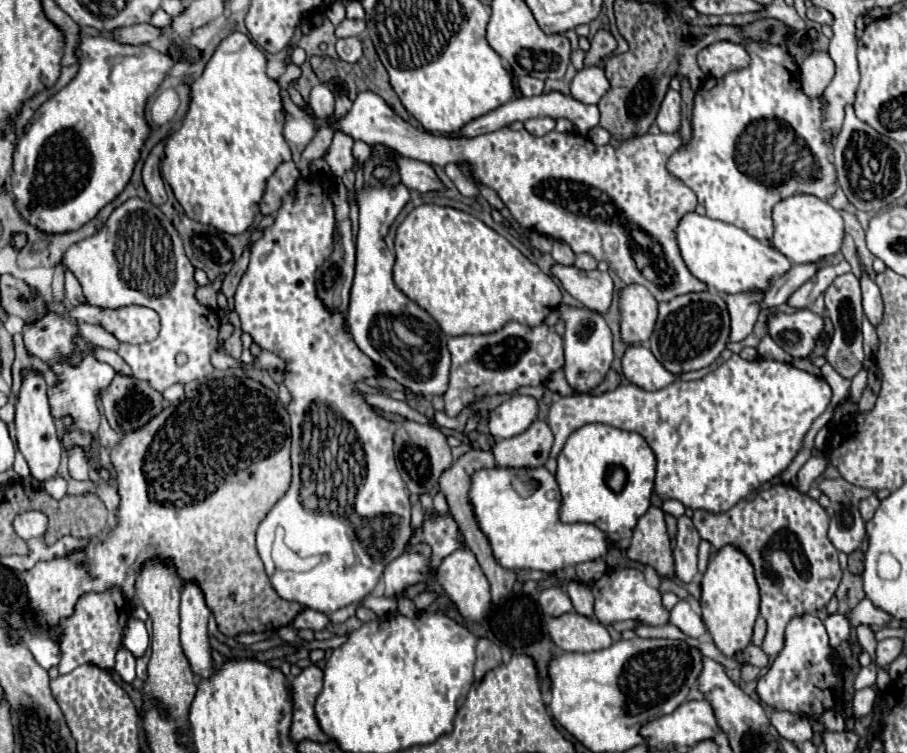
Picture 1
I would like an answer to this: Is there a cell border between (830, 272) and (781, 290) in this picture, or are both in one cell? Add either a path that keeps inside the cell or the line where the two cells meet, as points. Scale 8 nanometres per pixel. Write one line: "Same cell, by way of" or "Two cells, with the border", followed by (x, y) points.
Two cells, with the border (787, 303), (789, 296), (809, 280), (810, 277), (813, 277), (814, 273), (823, 264)

